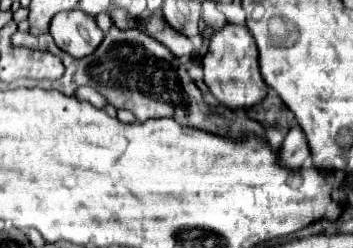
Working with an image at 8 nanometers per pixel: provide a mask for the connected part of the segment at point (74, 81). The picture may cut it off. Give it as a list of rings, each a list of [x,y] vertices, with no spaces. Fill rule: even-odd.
[[[112,27],[106,33],[104,41],[98,45],[96,53],[92,53],[92,57],[82,57],[82,59],[68,57],[68,53],[60,51],[50,35],[30,37],[30,33],[24,33],[24,35],[18,33],[18,37],[20,37],[20,43],[22,41],[32,43],[28,47],[40,49],[40,51],[52,51],[54,55],[62,59],[66,73],[58,81],[58,91],[64,95],[72,95],[78,87],[90,85],[96,91],[100,91],[100,95],[104,95],[110,105],[114,105],[116,109],[124,107],[132,111],[136,119],[140,121],[158,119],[158,117],[174,117],[174,121],[180,121],[180,125],[188,125],[188,127],[196,127],[196,129],[204,129],[204,131],[220,133],[228,137],[244,137],[246,133],[264,135],[260,123],[250,119],[246,113],[232,111],[224,105],[218,105],[218,107],[206,105],[200,89],[190,79],[186,65],[178,61],[178,57],[174,57],[168,49],[164,49],[160,41],[148,37],[140,29]],[[126,83],[140,83],[140,89],[138,87],[130,89]]]

